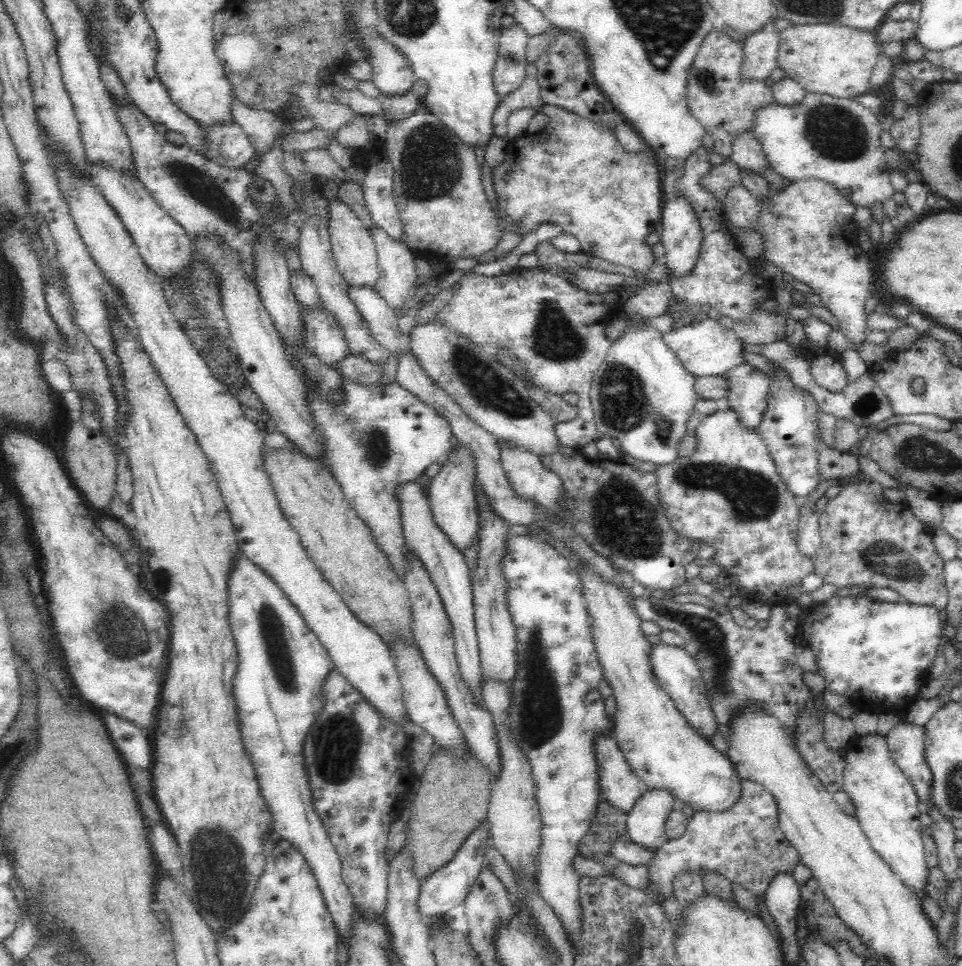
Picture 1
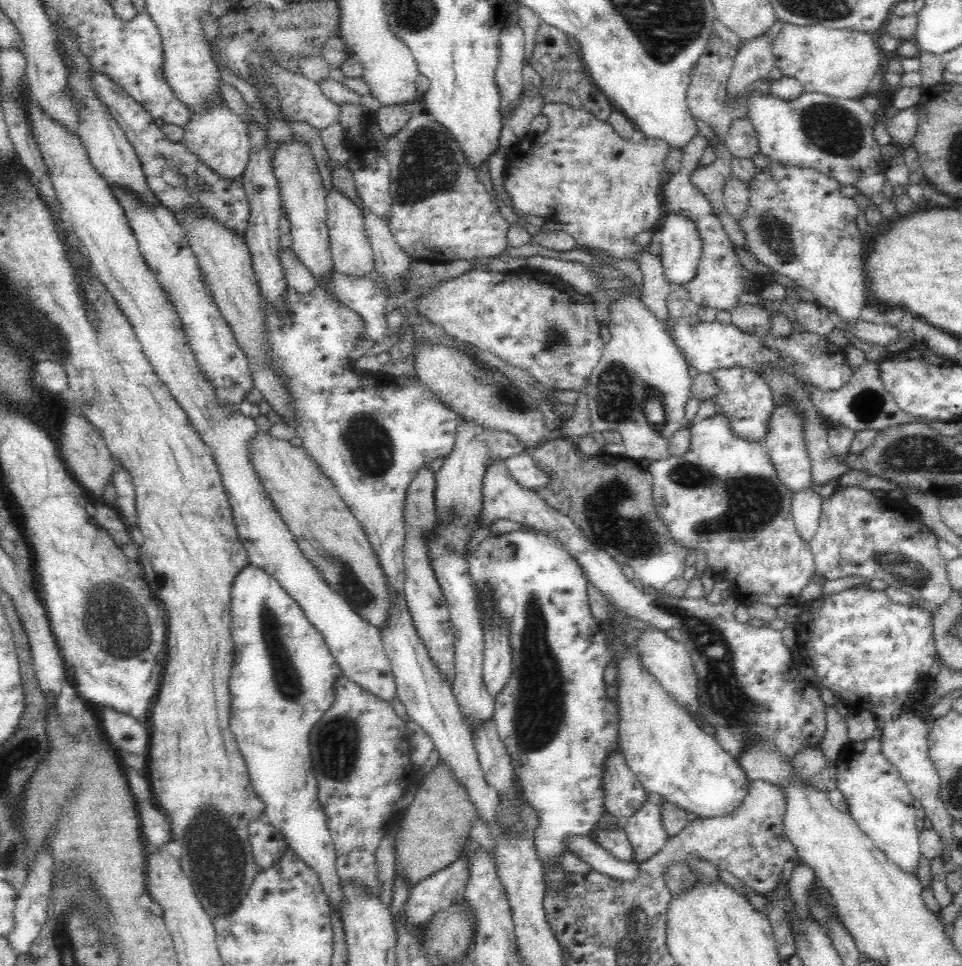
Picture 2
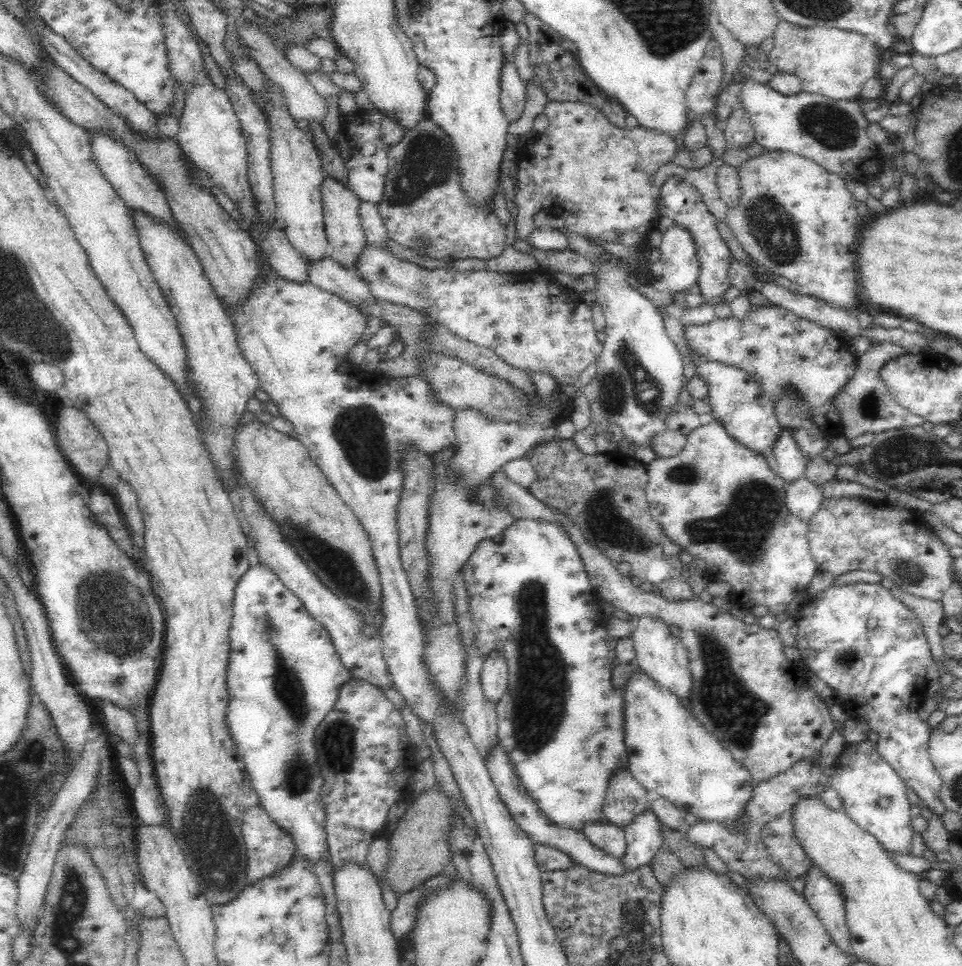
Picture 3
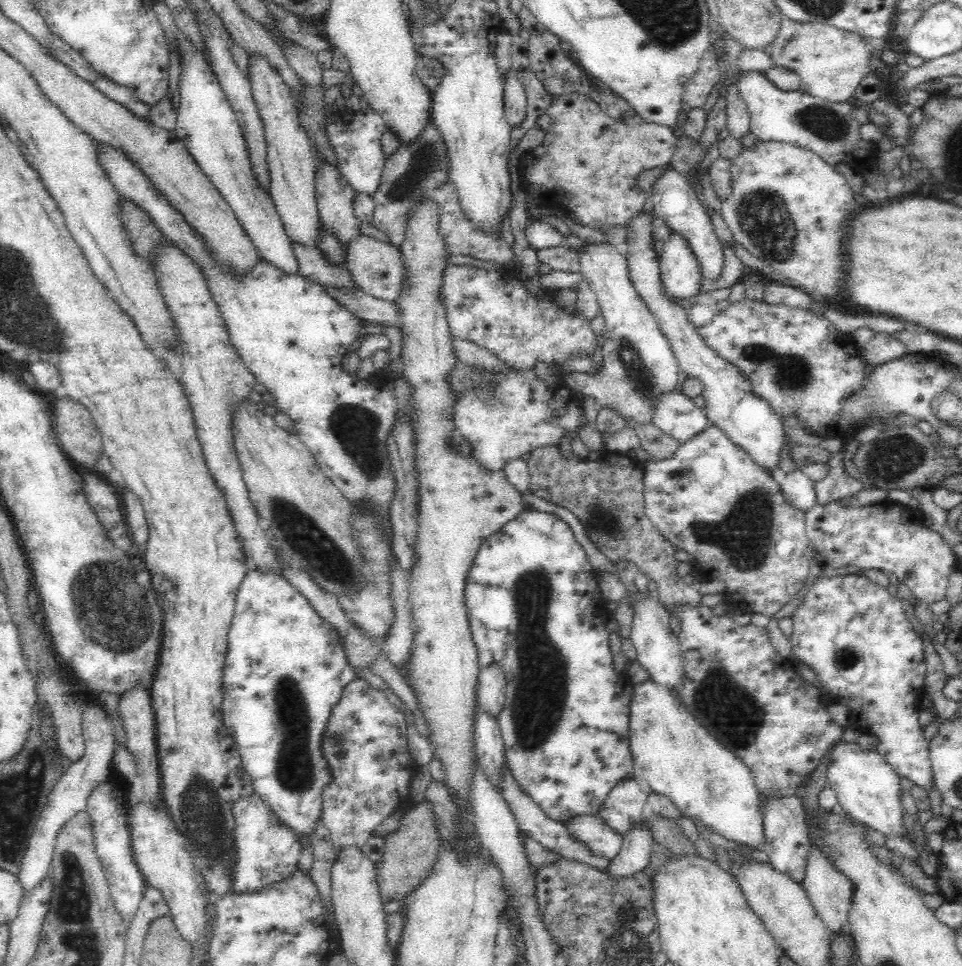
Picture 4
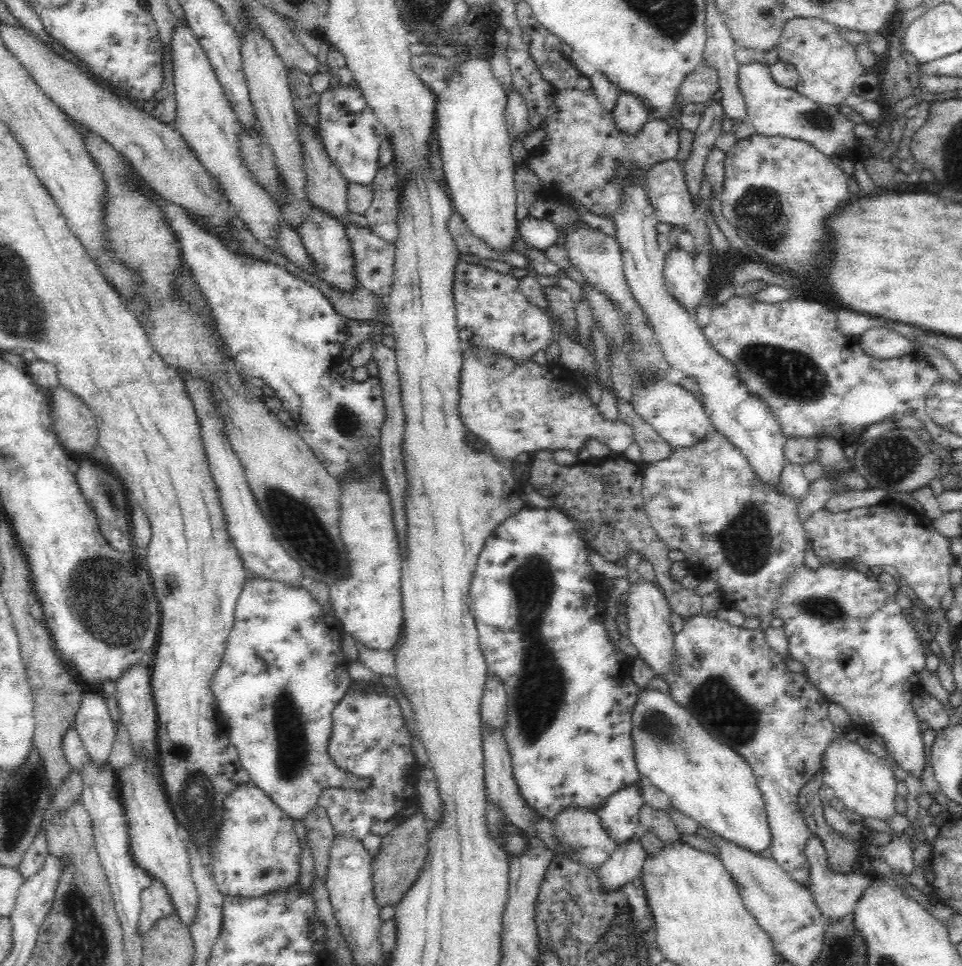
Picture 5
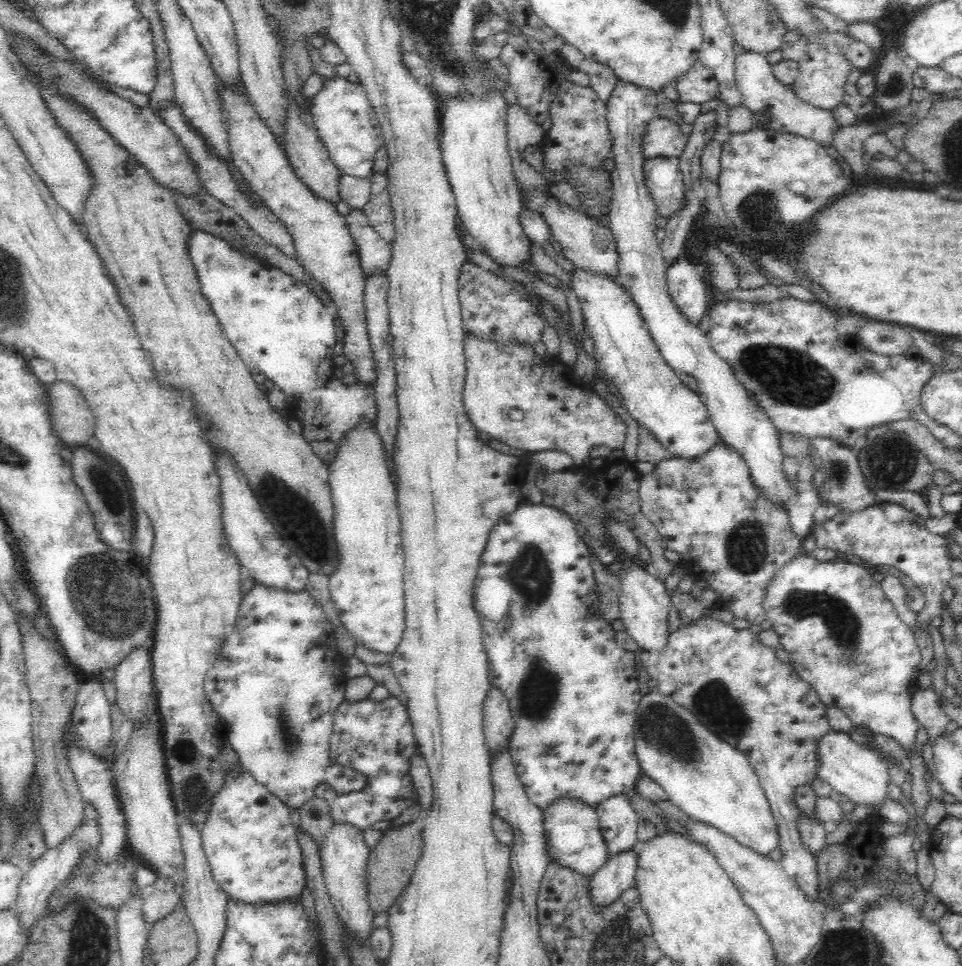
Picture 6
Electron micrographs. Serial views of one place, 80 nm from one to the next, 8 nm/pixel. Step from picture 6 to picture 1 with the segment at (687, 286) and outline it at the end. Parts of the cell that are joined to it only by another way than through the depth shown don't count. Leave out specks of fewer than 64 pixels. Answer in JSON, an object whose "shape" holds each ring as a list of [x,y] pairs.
{"shape":[[[676,192],[672,197],[666,197],[662,193],[662,227],[661,242],[666,248],[666,255],[661,260],[667,267],[668,271],[674,273],[676,277],[682,277],[692,273],[692,266],[696,264],[700,255],[700,248],[704,238],[704,232],[696,211],[690,207],[687,198],[683,194]]]}

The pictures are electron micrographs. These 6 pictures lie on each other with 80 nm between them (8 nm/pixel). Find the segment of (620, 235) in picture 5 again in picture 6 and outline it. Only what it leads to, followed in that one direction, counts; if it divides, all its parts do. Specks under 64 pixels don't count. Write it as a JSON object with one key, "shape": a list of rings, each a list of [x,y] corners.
{"shape":[[[617,81],[605,105],[616,162],[610,174],[612,195],[607,215],[620,255],[617,260],[620,284],[632,295],[668,366],[696,379],[712,424],[721,440],[744,458],[753,484],[768,497],[769,502],[786,504],[788,498],[799,490],[793,488],[788,478],[784,477],[782,461],[785,456],[781,451],[779,430],[747,393],[747,388],[741,385],[736,370],[716,355],[698,324],[693,324],[680,312],[667,288],[668,267],[656,237],[657,209],[645,185],[645,160],[642,154],[642,138],[648,123],[657,116],[656,105],[662,100],[664,98],[656,91],[636,86],[632,82]]]}

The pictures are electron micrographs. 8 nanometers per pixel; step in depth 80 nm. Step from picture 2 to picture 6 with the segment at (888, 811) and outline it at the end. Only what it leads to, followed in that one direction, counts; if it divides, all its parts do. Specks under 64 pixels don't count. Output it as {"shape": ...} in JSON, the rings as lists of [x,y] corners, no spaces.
{"shape":[[[835,731],[824,735],[817,744],[818,774],[824,782],[838,794],[845,796],[851,803],[872,808],[875,814],[881,804],[889,797],[890,784],[888,764],[874,751],[857,742],[851,735],[843,731]]]}

